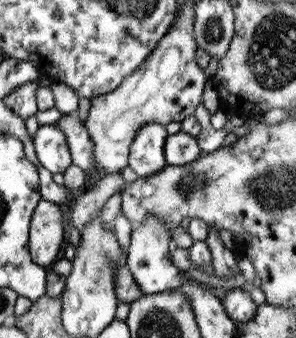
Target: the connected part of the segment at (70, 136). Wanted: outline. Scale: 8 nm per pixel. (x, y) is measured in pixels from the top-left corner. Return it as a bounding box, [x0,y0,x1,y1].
[53,113,96,173]

